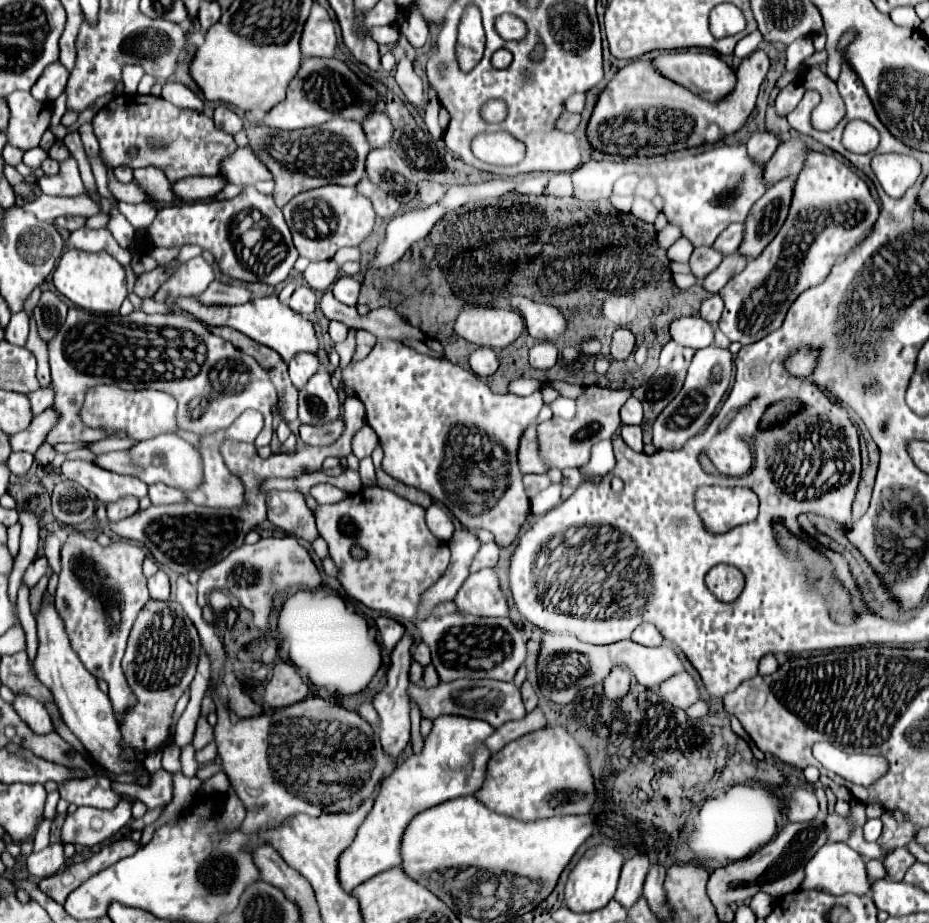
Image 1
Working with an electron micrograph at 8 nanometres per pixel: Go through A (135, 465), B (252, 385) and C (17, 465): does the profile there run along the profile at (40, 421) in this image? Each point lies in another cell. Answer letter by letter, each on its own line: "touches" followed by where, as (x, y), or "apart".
A: apart
B: touches (51, 425)
C: touches (23, 451)

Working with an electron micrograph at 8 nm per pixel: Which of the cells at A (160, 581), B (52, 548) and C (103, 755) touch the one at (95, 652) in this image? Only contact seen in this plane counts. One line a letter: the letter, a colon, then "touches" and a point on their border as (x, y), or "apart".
A: touches (147, 589)
B: touches (60, 560)
C: touches (70, 644)

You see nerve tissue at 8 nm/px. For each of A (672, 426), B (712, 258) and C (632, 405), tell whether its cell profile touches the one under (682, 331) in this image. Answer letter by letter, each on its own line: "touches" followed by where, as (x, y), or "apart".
A: touches (705, 347)
B: apart
C: apart

